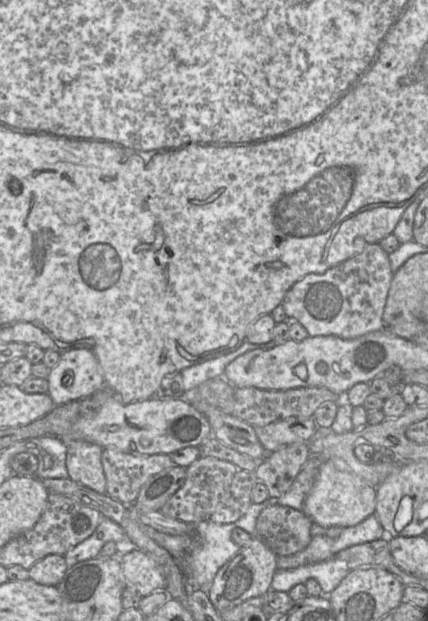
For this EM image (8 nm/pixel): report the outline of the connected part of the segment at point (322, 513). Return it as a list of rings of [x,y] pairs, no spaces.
[[[325,460],[319,467],[313,486],[305,498],[303,513],[310,518],[313,523],[322,527],[350,527],[359,524],[368,516],[375,514],[376,489],[365,480],[357,476],[352,471],[344,471],[335,466],[332,460]]]

